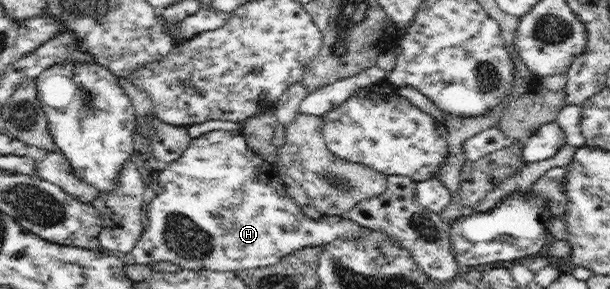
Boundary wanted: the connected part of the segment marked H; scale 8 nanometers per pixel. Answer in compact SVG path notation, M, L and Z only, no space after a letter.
M213 130L193 138L178 160L158 172L160 191L147 208L148 227L130 254L136 264L152 265L165 260L186 270L238 271L268 267L302 247L319 247L333 240L351 240L363 236L365 227L344 216L323 214L318 220L305 216L303 209L286 195L283 178L275 164L256 154L240 131Z

